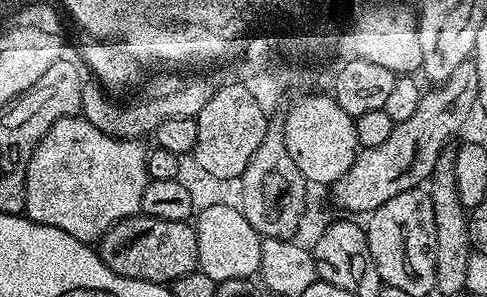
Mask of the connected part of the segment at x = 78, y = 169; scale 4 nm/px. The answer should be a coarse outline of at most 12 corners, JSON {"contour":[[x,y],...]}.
{"contour":[[59,119],[25,214],[91,245],[140,214],[148,144]]}

